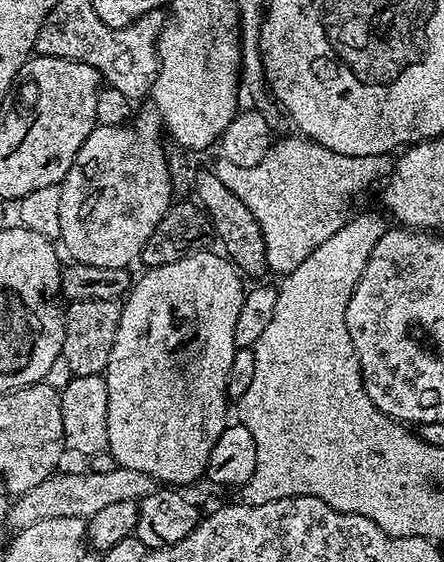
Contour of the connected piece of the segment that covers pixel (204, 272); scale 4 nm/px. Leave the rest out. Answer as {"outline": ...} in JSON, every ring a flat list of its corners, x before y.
{"outline":[[205,251,195,253,186,259,178,259,178,263,166,263,166,267,154,267,144,271,141,277,135,278,130,292,123,298,122,319,118,323,118,335,114,335,114,347,110,351,110,366,118,367,140,389,153,389,156,393,117,393,110,392,109,403,106,405,106,431,108,432,107,452,114,455,117,466,130,471,142,471,142,475,150,475,158,483,163,483,168,487,185,487,191,481,203,478,208,472,210,463,210,451,214,448,214,443,218,443,218,435,230,424,228,417,228,380,230,379,230,367,234,363,234,355,237,347,234,341,234,327,237,322,238,313,242,308,243,299,246,292,245,282,242,274,227,256,219,252]]}

